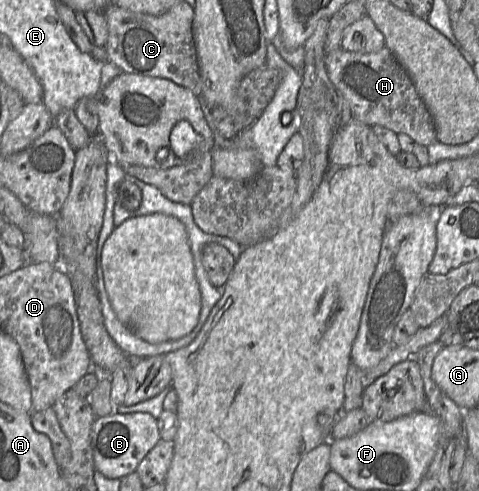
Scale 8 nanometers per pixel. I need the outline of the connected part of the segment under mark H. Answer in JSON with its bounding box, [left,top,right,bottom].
[326,46,435,147]

